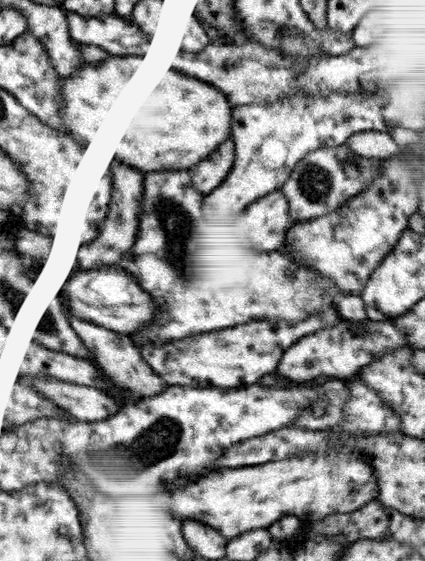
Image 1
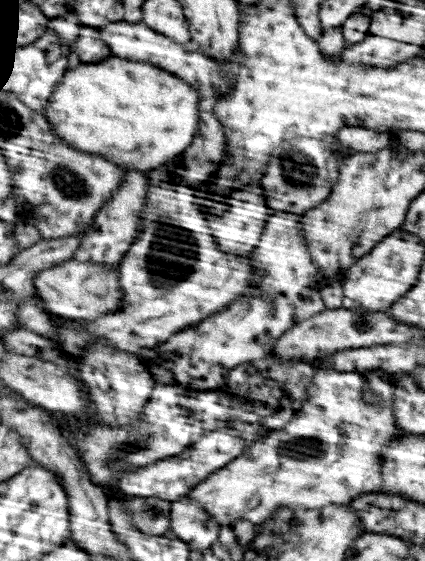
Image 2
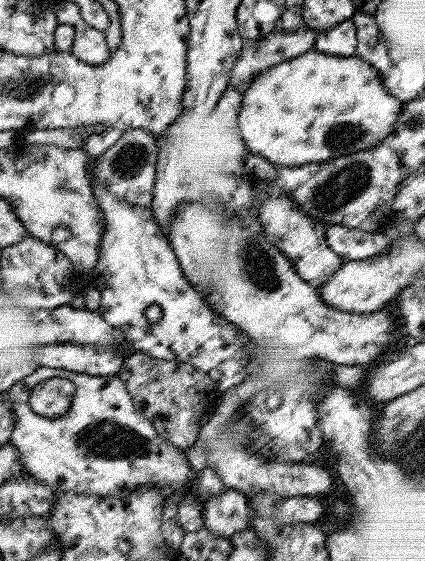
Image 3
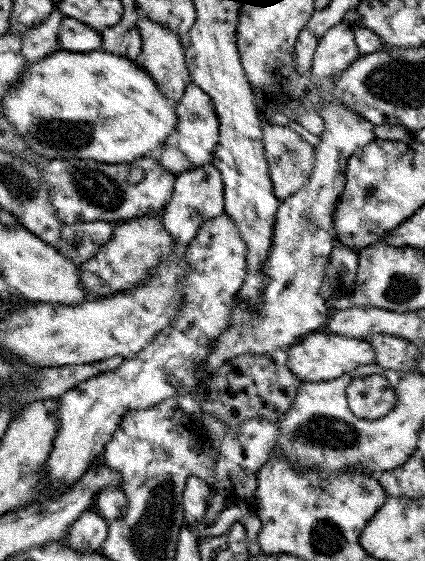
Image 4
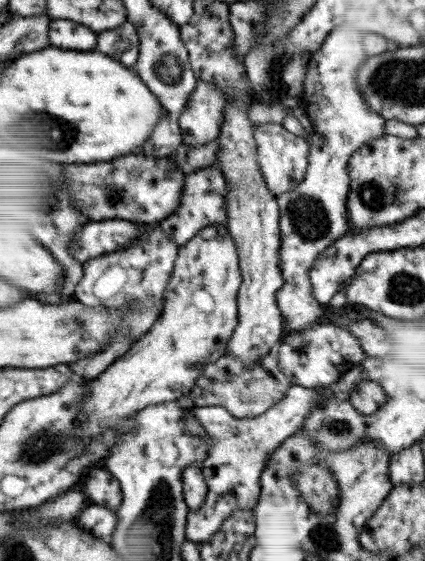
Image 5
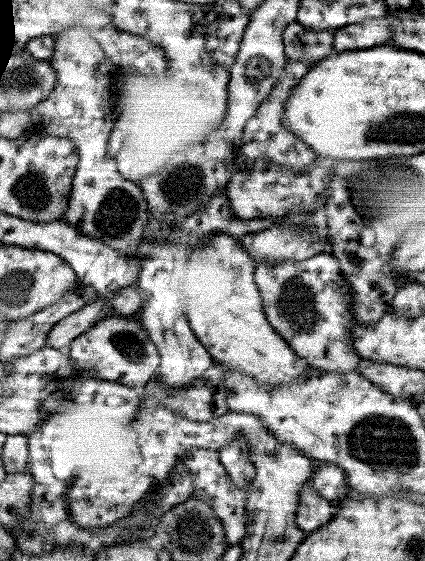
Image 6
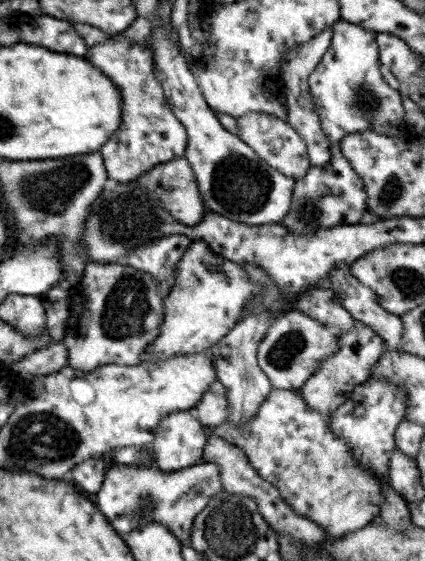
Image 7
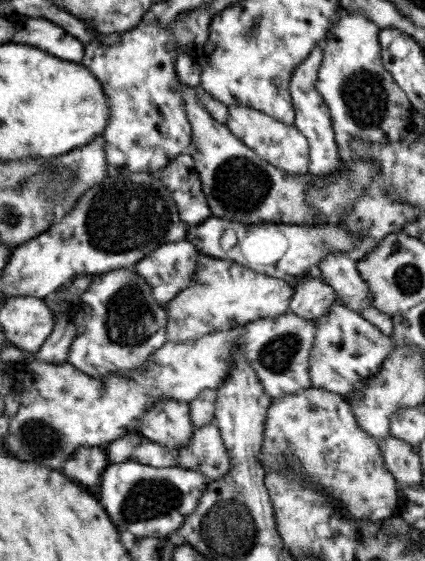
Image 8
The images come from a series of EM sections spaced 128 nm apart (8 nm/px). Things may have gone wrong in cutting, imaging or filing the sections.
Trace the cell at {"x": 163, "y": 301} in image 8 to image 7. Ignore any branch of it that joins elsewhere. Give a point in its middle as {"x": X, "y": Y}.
{"x": 159, "y": 261}

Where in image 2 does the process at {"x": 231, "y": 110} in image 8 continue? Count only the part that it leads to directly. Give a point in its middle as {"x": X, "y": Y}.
{"x": 300, "y": 173}

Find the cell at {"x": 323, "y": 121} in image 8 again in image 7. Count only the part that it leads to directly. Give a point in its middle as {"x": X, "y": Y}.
{"x": 296, "y": 65}

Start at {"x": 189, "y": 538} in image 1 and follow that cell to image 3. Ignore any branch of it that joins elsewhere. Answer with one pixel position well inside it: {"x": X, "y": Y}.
{"x": 227, "y": 513}

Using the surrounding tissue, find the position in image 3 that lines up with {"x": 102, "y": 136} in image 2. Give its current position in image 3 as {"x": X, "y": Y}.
{"x": 322, "y": 136}

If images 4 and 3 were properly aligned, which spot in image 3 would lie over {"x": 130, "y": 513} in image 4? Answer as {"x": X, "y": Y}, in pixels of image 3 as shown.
{"x": 294, "y": 513}

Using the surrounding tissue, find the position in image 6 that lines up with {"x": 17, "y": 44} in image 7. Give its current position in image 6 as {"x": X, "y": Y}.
{"x": 407, "y": 44}

